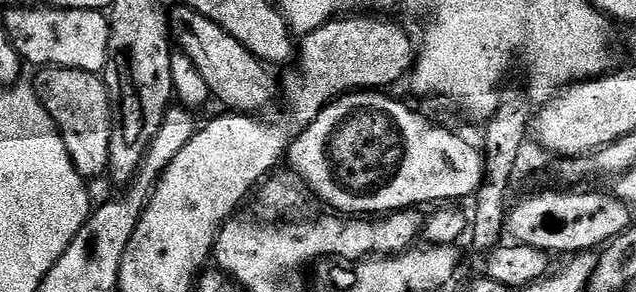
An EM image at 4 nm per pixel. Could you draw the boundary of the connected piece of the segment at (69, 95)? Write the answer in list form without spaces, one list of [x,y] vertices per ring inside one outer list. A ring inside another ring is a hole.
[[[44,67],[34,74],[35,98],[41,101],[41,105],[59,128],[77,173],[87,181],[104,174],[109,161],[111,102],[102,78],[94,71],[78,71],[68,67]]]

